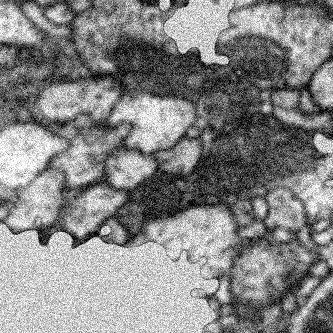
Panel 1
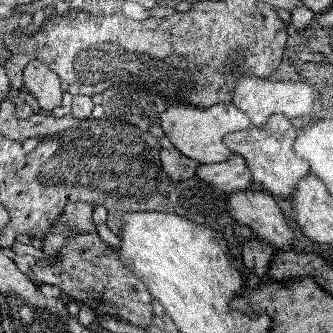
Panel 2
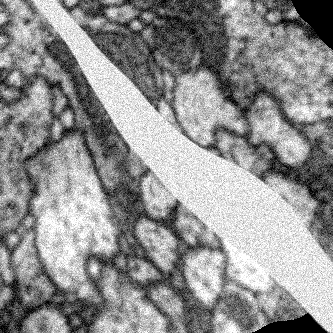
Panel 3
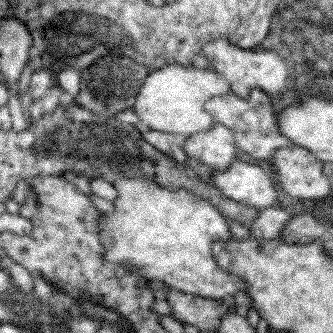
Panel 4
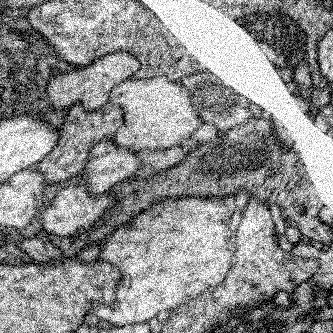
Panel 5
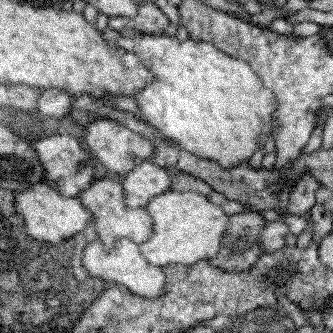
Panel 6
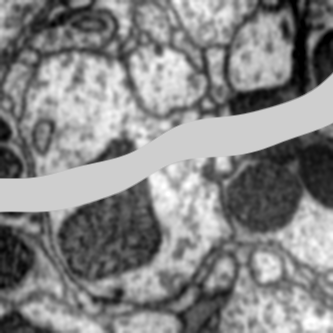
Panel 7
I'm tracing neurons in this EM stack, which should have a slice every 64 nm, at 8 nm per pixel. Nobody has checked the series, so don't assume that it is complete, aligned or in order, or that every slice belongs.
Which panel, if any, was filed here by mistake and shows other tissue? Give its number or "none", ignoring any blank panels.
7

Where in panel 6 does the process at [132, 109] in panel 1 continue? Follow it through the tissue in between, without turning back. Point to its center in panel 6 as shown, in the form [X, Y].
[187, 227]

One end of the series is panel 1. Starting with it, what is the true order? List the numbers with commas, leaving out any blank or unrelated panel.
1, 2, 3, 4, 5, 6

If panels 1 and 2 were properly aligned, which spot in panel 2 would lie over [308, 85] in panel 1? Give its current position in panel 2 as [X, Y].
[64, 90]

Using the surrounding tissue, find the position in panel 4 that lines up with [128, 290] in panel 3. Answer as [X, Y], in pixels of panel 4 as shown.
[264, 255]

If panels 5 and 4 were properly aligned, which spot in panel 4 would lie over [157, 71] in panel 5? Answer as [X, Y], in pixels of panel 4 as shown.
[175, 58]

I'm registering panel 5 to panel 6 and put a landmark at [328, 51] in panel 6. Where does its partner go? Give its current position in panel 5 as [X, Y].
[308, 284]

